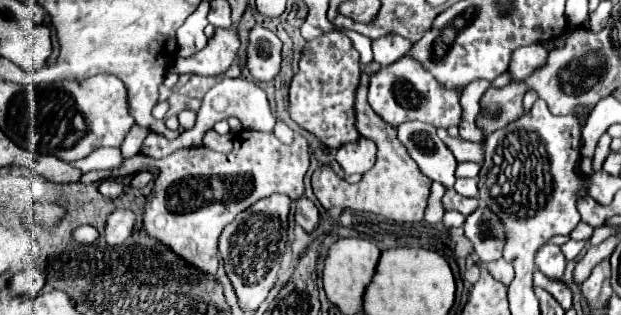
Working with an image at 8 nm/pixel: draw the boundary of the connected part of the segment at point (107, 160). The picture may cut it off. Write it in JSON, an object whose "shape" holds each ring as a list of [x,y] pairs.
{"shape":[[[96,148],[90,156],[70,162],[74,168],[78,168],[82,174],[90,172],[90,170],[112,170],[118,168],[122,164],[122,154],[116,148]]]}

